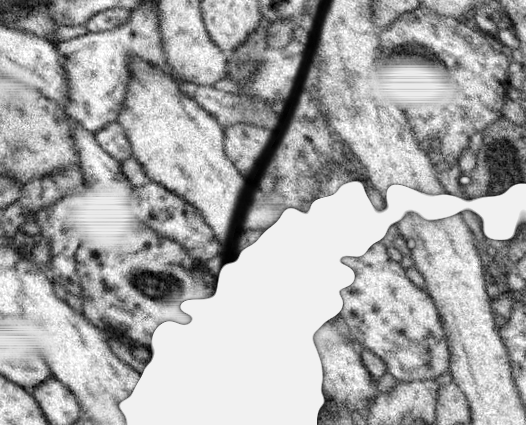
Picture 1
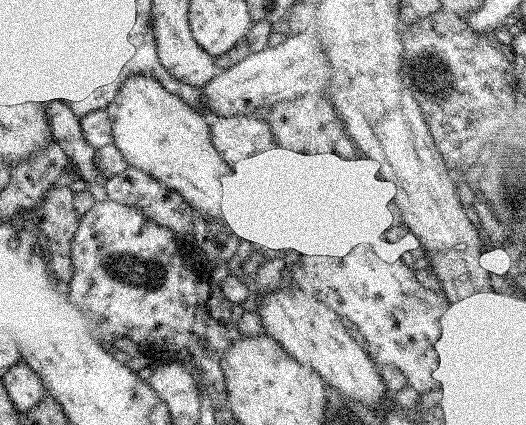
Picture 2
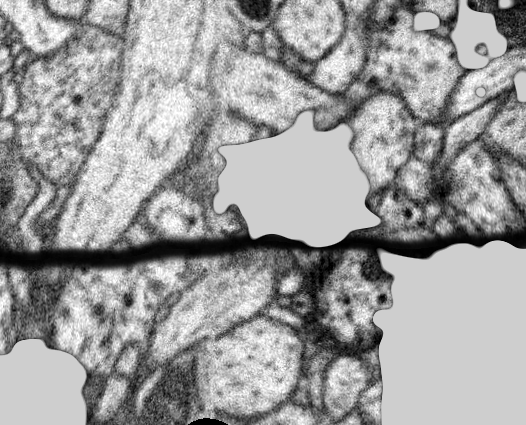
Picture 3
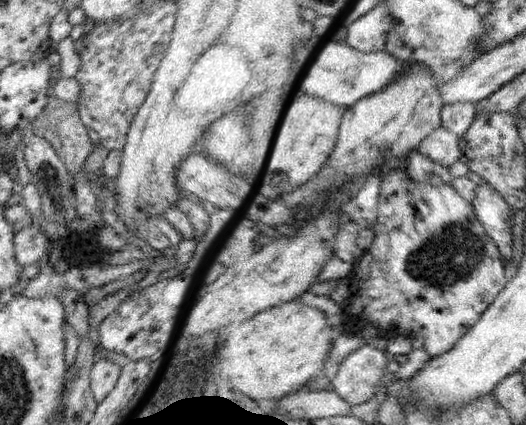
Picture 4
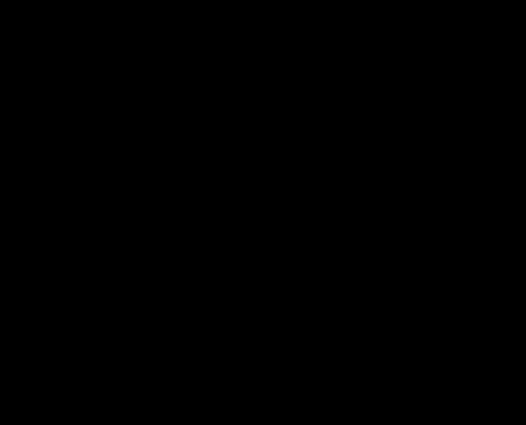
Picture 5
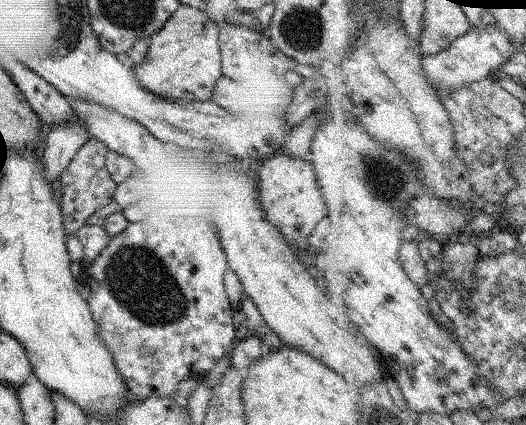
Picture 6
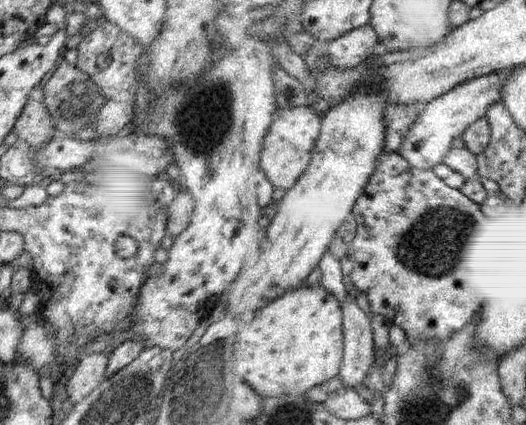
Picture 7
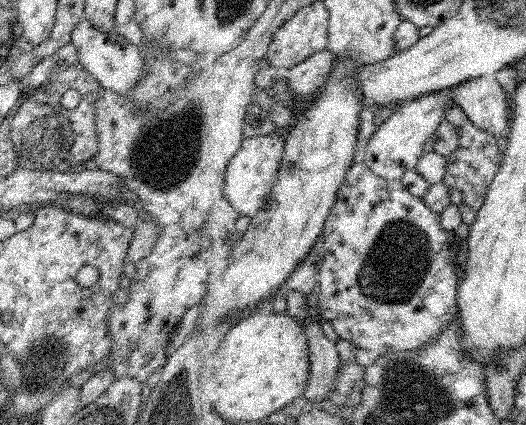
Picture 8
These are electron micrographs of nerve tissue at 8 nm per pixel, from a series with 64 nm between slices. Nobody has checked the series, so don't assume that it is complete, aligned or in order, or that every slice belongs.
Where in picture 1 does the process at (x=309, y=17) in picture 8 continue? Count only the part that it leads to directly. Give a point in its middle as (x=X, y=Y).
(x=226, y=11)

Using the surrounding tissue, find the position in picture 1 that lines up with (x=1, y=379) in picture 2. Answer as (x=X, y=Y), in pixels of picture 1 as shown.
(x=29, y=394)

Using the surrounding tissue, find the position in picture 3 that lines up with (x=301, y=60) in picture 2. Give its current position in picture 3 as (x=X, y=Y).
(x=229, y=66)

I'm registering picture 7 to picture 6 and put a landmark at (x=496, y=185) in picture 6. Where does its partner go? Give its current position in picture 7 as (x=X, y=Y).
(x=98, y=127)

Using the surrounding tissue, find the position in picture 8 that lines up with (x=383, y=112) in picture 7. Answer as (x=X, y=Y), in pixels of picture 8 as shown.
(x=350, y=122)

